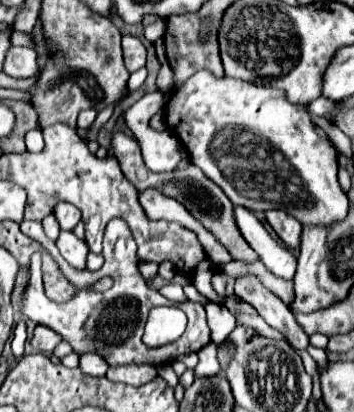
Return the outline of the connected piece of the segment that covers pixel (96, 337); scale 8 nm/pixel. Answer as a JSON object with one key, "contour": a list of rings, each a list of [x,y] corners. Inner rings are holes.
{"contour":[[[113,219],[109,221],[107,229],[105,229],[105,239],[103,239],[103,255],[105,255],[105,265],[99,271],[75,271],[61,255],[59,249],[55,247],[55,243],[51,239],[47,239],[43,225],[39,221],[23,221],[21,223],[21,231],[33,239],[37,239],[57,261],[59,269],[63,271],[63,275],[67,277],[69,283],[73,283],[79,291],[65,303],[55,303],[49,301],[43,293],[43,281],[41,281],[41,255],[35,253],[31,257],[31,285],[25,291],[25,307],[23,307],[23,317],[27,321],[33,321],[35,325],[45,325],[49,329],[53,329],[55,333],[59,333],[77,355],[81,353],[101,353],[101,357],[105,357],[105,361],[109,361],[109,367],[119,367],[119,365],[165,365],[171,357],[177,355],[187,355],[187,353],[197,353],[199,349],[203,349],[210,342],[210,329],[205,317],[205,309],[199,303],[173,303],[173,307],[183,309],[183,313],[187,315],[189,323],[185,329],[185,333],[169,343],[167,347],[157,347],[157,349],[149,349],[145,347],[145,343],[141,341],[143,335],[143,325],[145,325],[145,317],[149,313],[151,307],[157,305],[170,305],[170,300],[163,297],[159,291],[151,289],[145,285],[145,279],[141,277],[135,261],[135,245],[133,245],[133,237],[129,233],[129,227],[125,225],[125,221],[121,219]],[[111,275],[113,277],[113,287],[105,293],[97,293],[91,289],[93,283],[97,283],[101,277]],[[71,309],[89,309],[89,315],[85,317],[85,321],[77,321],[75,315],[71,315]]]}

